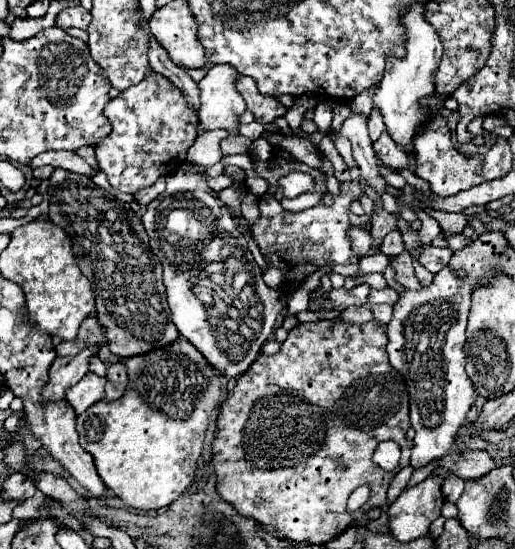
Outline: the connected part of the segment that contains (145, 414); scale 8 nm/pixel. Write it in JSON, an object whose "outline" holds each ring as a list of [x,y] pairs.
{"outline":[[[183,336],[179,340],[125,360],[129,384],[125,394],[111,402],[97,402],[77,416],[79,444],[93,456],[105,486],[137,510],[159,510],[175,502],[195,478],[197,460],[211,414],[221,404],[221,372]]]}

